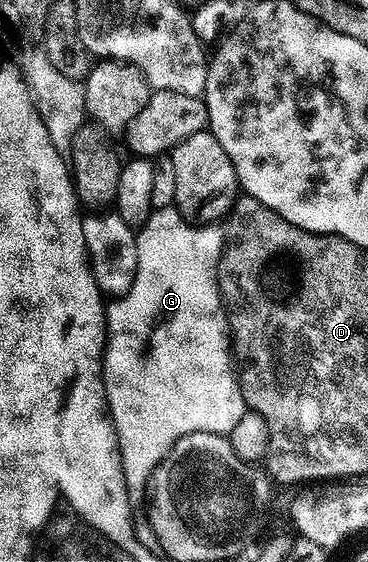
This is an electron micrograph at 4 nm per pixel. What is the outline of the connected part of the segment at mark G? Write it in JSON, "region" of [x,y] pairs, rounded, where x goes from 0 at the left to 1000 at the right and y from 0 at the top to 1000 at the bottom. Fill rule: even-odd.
{"region":[[[421,370],[410,375],[397,397],[372,407],[375,436],[370,438],[370,488],[353,514],[329,527],[302,532],[285,543],[288,607],[277,621],[277,694],[288,710],[288,722],[299,751],[307,756],[310,778],[321,790],[321,813],[329,819],[332,851],[342,867],[342,881],[356,899],[389,895],[391,877],[399,874],[408,845],[440,817],[462,806],[462,797],[500,772],[535,769],[601,769],[622,772],[630,758],[652,751],[671,733],[668,717],[647,692],[647,673],[639,649],[630,646],[630,607],[625,603],[625,575],[614,569],[614,550],[603,544],[603,525],[592,521],[592,461],[603,456],[609,440],[609,413],[590,397],[522,399],[503,391],[484,372]]]}

